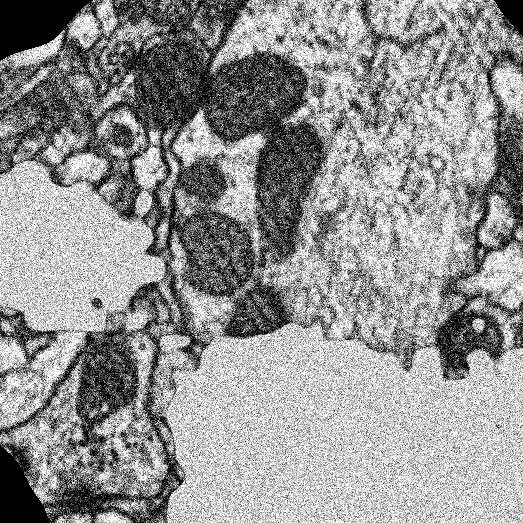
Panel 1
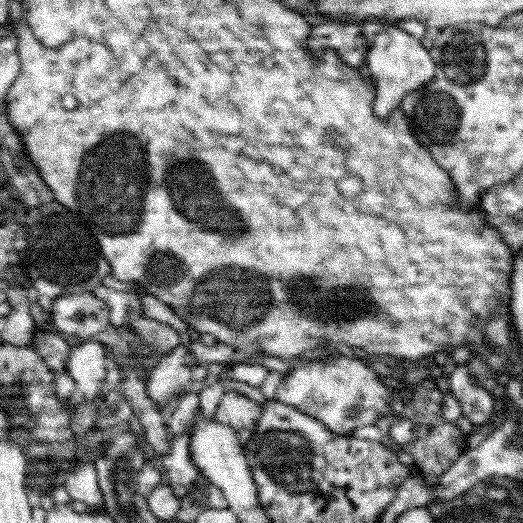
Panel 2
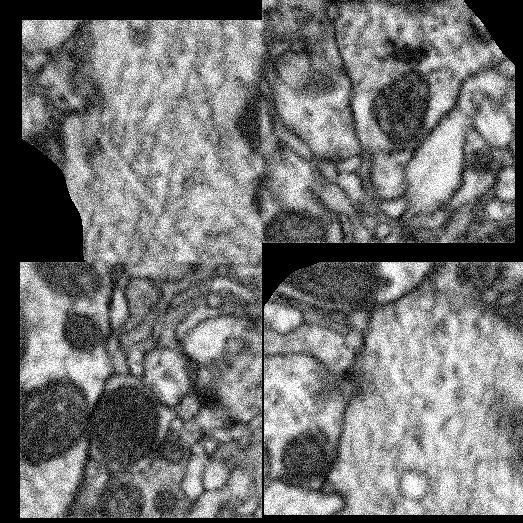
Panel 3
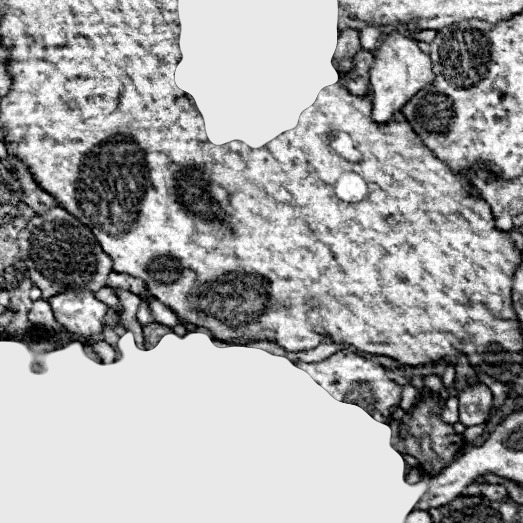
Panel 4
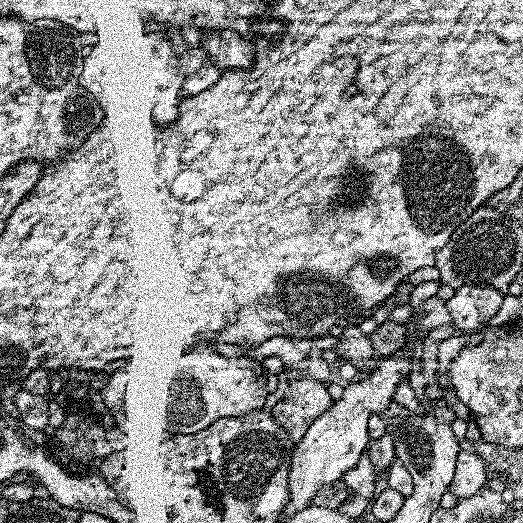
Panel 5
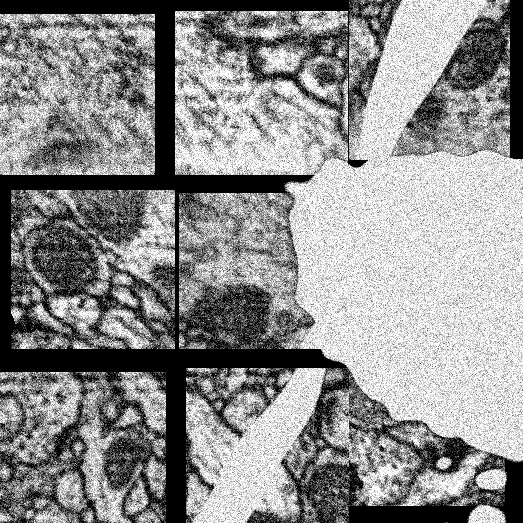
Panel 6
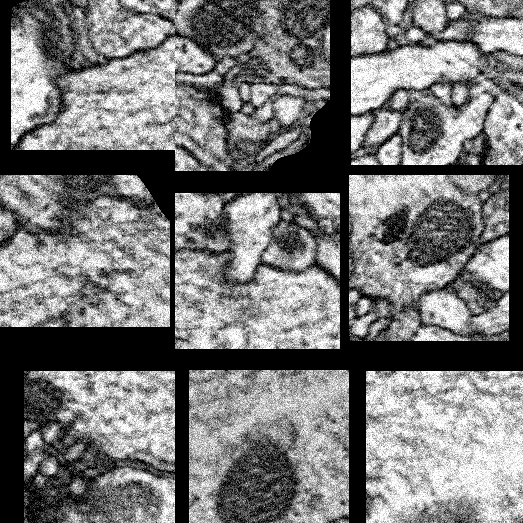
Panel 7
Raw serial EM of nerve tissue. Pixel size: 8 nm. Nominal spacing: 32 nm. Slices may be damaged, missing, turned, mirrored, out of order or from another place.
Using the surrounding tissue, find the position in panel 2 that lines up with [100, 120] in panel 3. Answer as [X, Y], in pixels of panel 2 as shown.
[284, 54]

